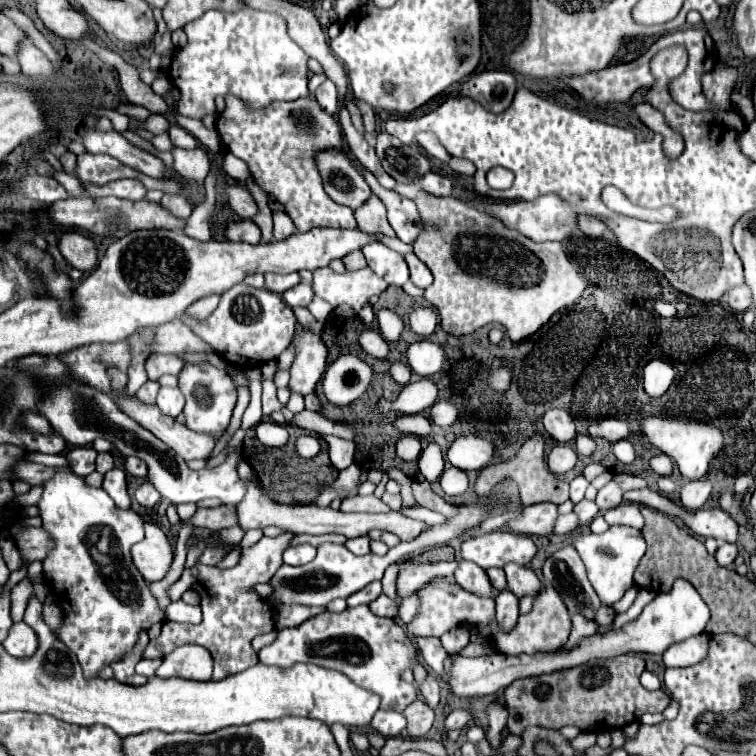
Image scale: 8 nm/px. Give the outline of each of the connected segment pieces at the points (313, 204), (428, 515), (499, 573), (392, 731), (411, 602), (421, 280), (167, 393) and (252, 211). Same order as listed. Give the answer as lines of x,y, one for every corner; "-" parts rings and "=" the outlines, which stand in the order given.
226,99
226,109
216,121
216,131
230,153
244,159
256,183
274,195
292,217
296,229
306,233
314,227
354,229
357,222
349,207
330,201
322,187
316,153
338,149
348,155
342,129
336,117
322,111
316,99
296,99
294,103
272,103
264,111
248,111
240,99
=
402,507
402,509
398,509
398,511
404,513
406,517
412,517
412,519
424,521
428,526
445,523
447,519
440,513
424,509
424,507
=
492,567
492,569
488,569
486,573
488,573
488,577
490,577
490,583
492,583
492,587
494,587
496,591
502,591
502,589
506,589
506,577
504,577
504,571
502,571
502,569
496,569
496,567
=
376,711
372,723
376,733
384,737
398,737
406,729
406,717
400,711
=
412,595
400,607
400,619
402,619
402,623
410,623
412,617
414,617
414,613
416,613
416,609
418,609
418,597
=
408,253
408,255
406,255
406,263
408,263
408,267
410,267
410,281
412,281
416,287
426,289
428,285
432,285
432,273
430,273
430,269
428,269
414,253
=
160,387
158,399
156,399
160,411
164,411
170,417
178,417
184,409
184,395
178,389
172,387
=
226,187
224,189
226,203
242,217
242,219
254,219
258,215
258,205
254,203
252,195
244,187

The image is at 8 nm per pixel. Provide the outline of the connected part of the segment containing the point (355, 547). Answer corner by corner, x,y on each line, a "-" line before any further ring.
364,535
364,537
356,537
356,539
348,539
346,541
346,547
356,553
356,555
364,555
364,553
370,553
370,537

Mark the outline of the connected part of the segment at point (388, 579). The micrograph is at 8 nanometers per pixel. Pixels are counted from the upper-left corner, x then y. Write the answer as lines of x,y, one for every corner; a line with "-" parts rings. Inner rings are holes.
398,563
390,565
382,577
382,587
384,587
384,595
388,597
396,597
396,573
398,573

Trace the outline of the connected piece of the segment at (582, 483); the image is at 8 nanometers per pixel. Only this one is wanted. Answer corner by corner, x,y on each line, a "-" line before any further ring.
578,475
570,481
570,501
572,503
578,503
584,499
584,491
588,487
588,481
584,479
584,475

